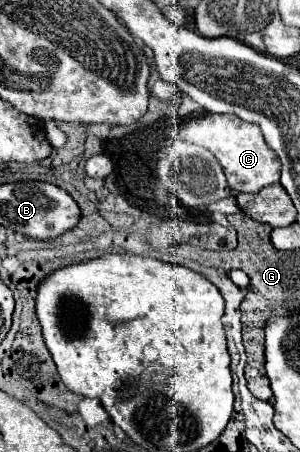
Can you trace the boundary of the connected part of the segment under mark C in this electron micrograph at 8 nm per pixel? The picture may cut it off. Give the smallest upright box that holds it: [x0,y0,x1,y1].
[177,114,281,192]

